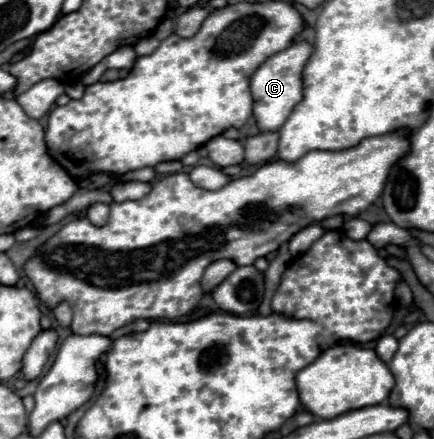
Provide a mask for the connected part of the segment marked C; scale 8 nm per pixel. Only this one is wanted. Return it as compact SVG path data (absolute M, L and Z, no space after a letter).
M292 42L286 50L270 56L252 76L250 90L254 96L254 118L258 122L260 130L278 130L292 108L302 100L302 68L308 62L308 56L312 56L312 44Z

